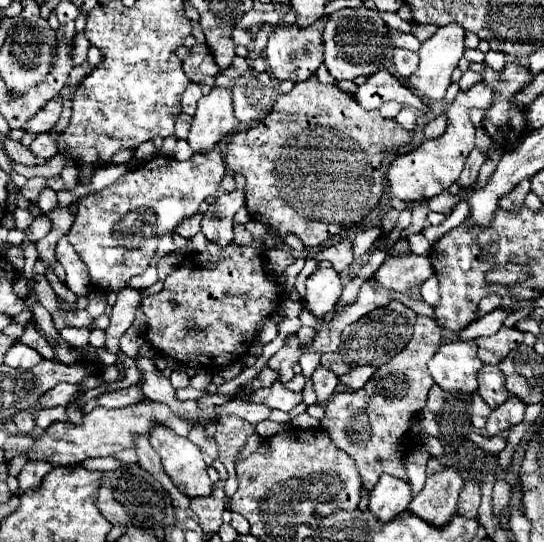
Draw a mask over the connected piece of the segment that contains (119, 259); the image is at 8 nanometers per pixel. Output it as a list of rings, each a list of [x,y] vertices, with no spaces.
[[[214,147],[210,153],[196,153],[188,161],[176,161],[172,157],[159,155],[136,169],[130,169],[110,187],[82,197],[78,201],[78,215],[68,233],[68,241],[74,245],[80,259],[84,259],[84,263],[88,265],[92,289],[118,293],[120,289],[128,287],[128,281],[132,277],[144,273],[150,259],[154,257],[158,239],[178,227],[184,219],[196,215],[200,203],[220,191],[224,173],[226,167],[220,147]]]

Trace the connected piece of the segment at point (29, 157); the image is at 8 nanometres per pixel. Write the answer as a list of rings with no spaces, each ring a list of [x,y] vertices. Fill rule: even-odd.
[[[4,139],[4,147],[8,149],[10,157],[14,159],[14,163],[22,163],[22,165],[36,165],[36,157],[20,143],[20,141],[12,141],[12,139]]]

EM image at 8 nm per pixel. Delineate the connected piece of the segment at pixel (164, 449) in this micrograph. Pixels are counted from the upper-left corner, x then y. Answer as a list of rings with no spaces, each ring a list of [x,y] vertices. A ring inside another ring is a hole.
[[[154,425],[150,431],[150,443],[162,457],[166,475],[186,497],[208,497],[212,493],[212,481],[206,473],[200,447],[186,437],[178,437],[174,431]]]

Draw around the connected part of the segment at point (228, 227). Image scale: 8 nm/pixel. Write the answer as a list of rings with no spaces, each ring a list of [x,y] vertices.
[[[236,189],[232,193],[220,195],[204,213],[202,219],[202,233],[208,237],[208,241],[216,245],[230,245],[234,241],[232,231],[232,217],[236,211],[244,205],[244,191]]]

